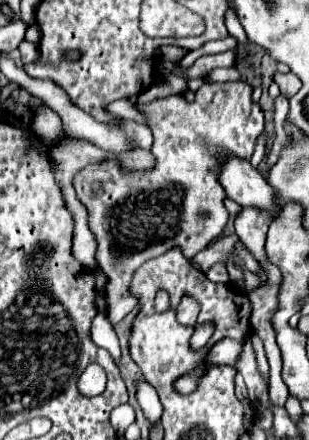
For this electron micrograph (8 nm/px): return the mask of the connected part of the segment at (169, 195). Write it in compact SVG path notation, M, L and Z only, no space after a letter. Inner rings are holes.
M205 82L195 96L195 102L187 102L183 96L167 96L161 100L155 100L147 106L139 108L145 112L149 120L149 128L153 130L155 142L153 142L153 156L157 158L157 164L153 170L145 174L123 174L121 168L111 162L99 162L83 168L75 180L73 186L77 190L77 198L87 206L89 210L89 228L97 238L97 262L105 276L109 278L107 284L107 310L109 310L109 322L117 324L123 320L135 306L137 296L129 292L129 282L133 274L137 272L143 262L133 262L133 252L141 250L147 260L153 260L157 256L163 256L171 248L179 248L185 258L193 258L197 252L201 252L205 246L213 242L215 236L221 234L221 230L227 224L227 208L225 208L225 190L219 182L223 160L229 156L237 156L243 160L251 158L253 150L253 136L255 132L263 132L263 108L259 102L253 102L253 86L249 82L223 82L223 84L209 84Z

